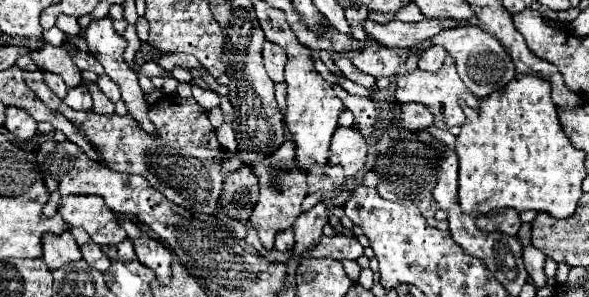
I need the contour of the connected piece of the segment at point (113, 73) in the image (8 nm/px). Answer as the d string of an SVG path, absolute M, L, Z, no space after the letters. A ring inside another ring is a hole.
M106 17L106 19L100 19L100 21L90 23L90 27L86 29L84 39L86 39L88 47L90 47L90 53L92 53L92 55L100 61L100 65L104 67L106 75L120 87L122 101L124 101L124 105L126 105L126 109L128 109L128 115L130 115L134 121L138 121L138 125L140 125L142 131L146 131L148 135L156 135L156 127L154 127L152 121L148 119L148 103L146 103L146 99L144 99L144 93L140 91L138 77L136 77L136 73L130 69L130 65L128 65L128 63L124 61L124 57L122 57L122 53L124 53L124 49L126 49L126 39L120 37L120 35L114 31L112 19Z

